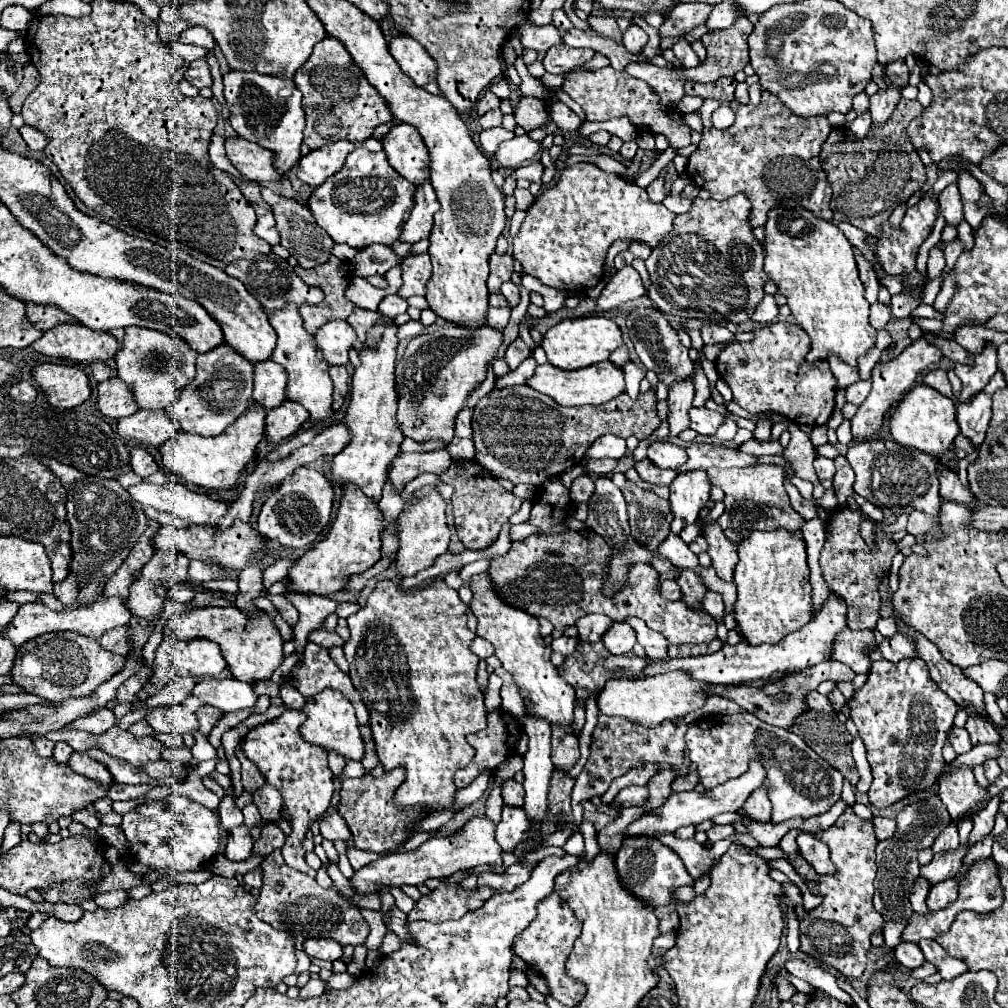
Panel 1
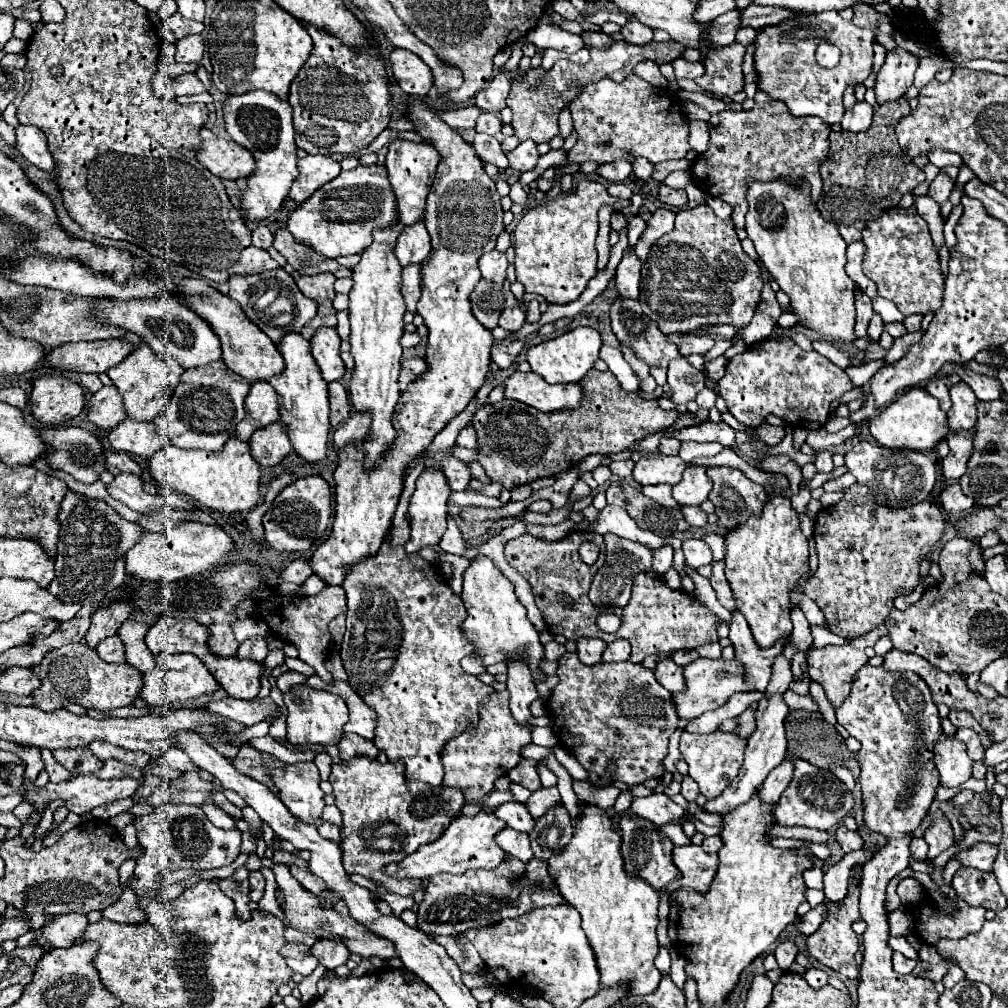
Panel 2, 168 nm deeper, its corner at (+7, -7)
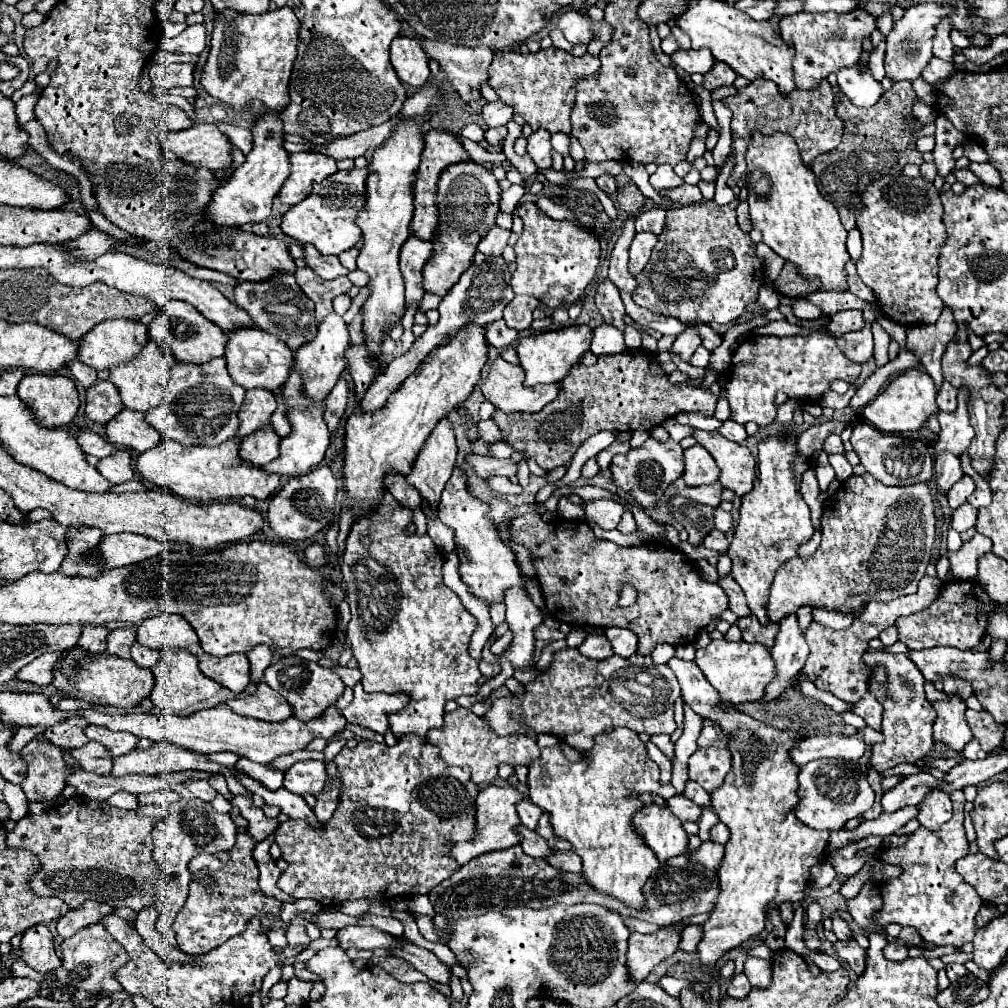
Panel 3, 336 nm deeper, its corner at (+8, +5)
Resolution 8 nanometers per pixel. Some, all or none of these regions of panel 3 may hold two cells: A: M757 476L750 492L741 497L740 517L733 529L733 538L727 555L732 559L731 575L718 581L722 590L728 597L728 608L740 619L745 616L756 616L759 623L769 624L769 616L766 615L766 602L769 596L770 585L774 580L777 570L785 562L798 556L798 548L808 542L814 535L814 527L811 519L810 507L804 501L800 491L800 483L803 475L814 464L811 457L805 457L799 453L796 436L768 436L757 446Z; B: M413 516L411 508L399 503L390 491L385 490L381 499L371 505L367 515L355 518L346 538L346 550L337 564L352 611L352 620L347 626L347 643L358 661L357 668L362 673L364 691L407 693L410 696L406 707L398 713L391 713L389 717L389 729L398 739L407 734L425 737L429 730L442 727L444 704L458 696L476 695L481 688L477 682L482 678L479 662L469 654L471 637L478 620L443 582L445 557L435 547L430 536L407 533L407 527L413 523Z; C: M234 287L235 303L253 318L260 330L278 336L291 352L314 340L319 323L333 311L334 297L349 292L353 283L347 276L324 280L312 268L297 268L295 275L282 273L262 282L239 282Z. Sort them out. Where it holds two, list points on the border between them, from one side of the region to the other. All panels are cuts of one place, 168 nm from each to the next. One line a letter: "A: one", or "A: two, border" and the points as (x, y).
A: two, border (731, 575), (741, 588), (747, 607), (752, 614)
B: one
C: two, border (295, 275), (297, 285), (314, 304), (315, 320), (318, 323)

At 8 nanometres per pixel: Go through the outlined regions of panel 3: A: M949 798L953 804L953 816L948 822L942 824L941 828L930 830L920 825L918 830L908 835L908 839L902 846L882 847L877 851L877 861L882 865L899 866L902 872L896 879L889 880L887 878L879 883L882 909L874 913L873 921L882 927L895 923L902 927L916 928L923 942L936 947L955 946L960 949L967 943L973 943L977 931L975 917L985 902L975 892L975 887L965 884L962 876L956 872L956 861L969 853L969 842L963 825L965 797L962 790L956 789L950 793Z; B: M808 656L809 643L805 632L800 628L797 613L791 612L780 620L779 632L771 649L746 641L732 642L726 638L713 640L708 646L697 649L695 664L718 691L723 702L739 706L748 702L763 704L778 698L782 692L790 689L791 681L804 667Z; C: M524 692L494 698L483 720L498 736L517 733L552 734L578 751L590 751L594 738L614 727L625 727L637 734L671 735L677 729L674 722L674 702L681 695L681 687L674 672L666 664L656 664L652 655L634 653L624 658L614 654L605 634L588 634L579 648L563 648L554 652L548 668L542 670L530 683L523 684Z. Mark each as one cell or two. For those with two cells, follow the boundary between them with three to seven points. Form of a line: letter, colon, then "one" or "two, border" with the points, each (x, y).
A: one
B: two, border (771, 649), (770, 652), (776, 676), (765, 688), (759, 701)
C: two, border (576, 649), (583, 655), (598, 660), (613, 654)

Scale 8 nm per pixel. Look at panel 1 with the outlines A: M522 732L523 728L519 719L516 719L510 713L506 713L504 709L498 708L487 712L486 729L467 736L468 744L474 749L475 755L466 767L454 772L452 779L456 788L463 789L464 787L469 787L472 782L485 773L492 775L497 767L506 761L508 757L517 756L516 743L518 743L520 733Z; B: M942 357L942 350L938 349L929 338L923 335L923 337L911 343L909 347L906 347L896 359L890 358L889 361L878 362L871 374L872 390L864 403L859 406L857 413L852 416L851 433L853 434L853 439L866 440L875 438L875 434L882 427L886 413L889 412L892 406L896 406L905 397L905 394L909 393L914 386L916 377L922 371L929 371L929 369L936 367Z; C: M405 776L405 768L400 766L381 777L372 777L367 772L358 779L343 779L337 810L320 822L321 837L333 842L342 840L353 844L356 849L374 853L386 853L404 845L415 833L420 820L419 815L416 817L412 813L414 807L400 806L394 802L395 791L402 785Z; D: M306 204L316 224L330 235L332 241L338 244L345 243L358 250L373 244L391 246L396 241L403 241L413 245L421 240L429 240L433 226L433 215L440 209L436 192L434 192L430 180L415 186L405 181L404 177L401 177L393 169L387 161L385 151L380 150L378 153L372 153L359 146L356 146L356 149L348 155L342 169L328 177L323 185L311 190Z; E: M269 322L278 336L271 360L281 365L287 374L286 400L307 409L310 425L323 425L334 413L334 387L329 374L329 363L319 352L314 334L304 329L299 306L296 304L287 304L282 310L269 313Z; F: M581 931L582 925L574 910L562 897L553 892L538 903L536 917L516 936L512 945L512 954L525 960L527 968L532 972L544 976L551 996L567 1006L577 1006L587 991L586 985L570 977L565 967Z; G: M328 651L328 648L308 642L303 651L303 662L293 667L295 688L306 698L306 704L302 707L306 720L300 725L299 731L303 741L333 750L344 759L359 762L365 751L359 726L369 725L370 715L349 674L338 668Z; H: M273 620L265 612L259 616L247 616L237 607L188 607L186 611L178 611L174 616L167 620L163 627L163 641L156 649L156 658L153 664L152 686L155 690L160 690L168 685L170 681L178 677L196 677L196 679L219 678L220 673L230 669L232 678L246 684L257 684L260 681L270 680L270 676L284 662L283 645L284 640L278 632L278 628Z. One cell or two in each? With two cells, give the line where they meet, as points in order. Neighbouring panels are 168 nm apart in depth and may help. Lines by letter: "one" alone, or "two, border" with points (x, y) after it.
A: one
B: one
C: two, border (337, 810), (336, 812), (345, 821), (347, 829), (351, 834), (350, 842)
D: two, border (417, 186), (414, 191), (413, 206), (402, 225), (401, 233), (398, 237), (399, 240)
E: one
F: one
G: two, border (306, 698), (310, 695), (315, 695), (324, 688), (336, 688), (351, 703), (359, 725)
H: two, border (164, 636), (172, 636), (177, 640), (211, 640), (218, 645), (227, 665)

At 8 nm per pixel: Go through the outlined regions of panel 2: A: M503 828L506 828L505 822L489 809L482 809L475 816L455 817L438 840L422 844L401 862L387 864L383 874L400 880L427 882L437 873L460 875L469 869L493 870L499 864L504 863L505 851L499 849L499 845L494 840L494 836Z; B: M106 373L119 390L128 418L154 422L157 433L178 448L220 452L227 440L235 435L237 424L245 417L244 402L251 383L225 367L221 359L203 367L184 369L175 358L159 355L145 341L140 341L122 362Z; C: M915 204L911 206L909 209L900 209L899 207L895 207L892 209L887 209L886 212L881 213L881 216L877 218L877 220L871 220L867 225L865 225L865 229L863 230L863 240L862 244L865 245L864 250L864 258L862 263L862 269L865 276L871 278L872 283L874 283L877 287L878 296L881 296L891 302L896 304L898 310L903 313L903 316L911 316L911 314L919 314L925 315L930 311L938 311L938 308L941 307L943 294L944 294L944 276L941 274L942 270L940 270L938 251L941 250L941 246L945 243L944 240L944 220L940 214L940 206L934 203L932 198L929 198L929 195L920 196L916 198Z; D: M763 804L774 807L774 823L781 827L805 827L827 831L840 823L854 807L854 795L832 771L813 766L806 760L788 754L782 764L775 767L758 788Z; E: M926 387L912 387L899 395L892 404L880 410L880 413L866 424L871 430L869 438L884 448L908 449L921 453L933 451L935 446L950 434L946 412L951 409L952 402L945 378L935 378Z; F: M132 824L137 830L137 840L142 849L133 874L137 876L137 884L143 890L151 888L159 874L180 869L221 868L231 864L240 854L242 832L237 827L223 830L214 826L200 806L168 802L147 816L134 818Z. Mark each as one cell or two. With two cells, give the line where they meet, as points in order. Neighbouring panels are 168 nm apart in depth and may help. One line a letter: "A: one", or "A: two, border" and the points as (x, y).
A: one
B: two, border (184, 369), (172, 394), (154, 421)
C: two, border (914, 204), (915, 210), (927, 224), (933, 248), (937, 251)
D: two, border (787, 758), (792, 766), (792, 775), (774, 806)
E: two, border (926, 388), (926, 391), (935, 398), (938, 405), (945, 412)
F: one

